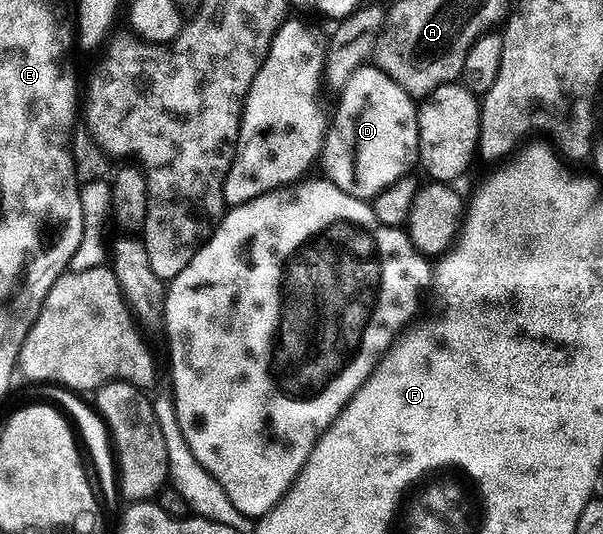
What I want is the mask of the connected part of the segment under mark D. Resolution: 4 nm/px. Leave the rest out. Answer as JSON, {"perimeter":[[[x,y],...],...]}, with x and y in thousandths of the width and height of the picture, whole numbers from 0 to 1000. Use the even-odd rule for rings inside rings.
{"perimeter":[[[604,120],[590,135],[584,135],[584,142],[569,161],[564,163],[564,191],[561,195],[561,210],[552,212],[547,242],[542,245],[542,262],[536,268],[534,309],[541,315],[539,331],[551,345],[557,345],[557,352],[564,352],[570,360],[577,360],[577,367],[590,367],[602,375],[619,375],[632,356],[643,352],[643,345],[650,345],[657,337],[663,337],[673,326],[682,324],[693,303],[693,199],[688,185],[680,182],[677,172],[670,172],[670,165],[663,165],[663,157],[657,157],[657,150],[650,150],[635,131],[627,129],[625,122]]]}

